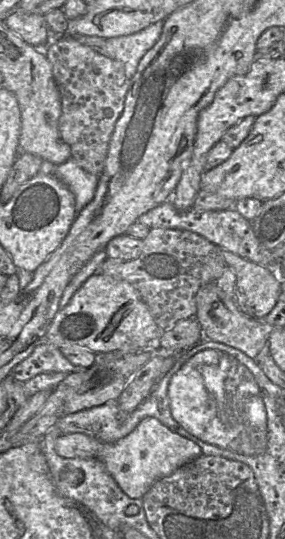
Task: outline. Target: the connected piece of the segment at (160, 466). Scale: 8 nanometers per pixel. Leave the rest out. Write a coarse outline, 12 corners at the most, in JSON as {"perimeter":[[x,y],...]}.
{"perimeter":[[154,417],[104,443],[62,434],[63,458],[98,459],[132,499],[202,455]]}

